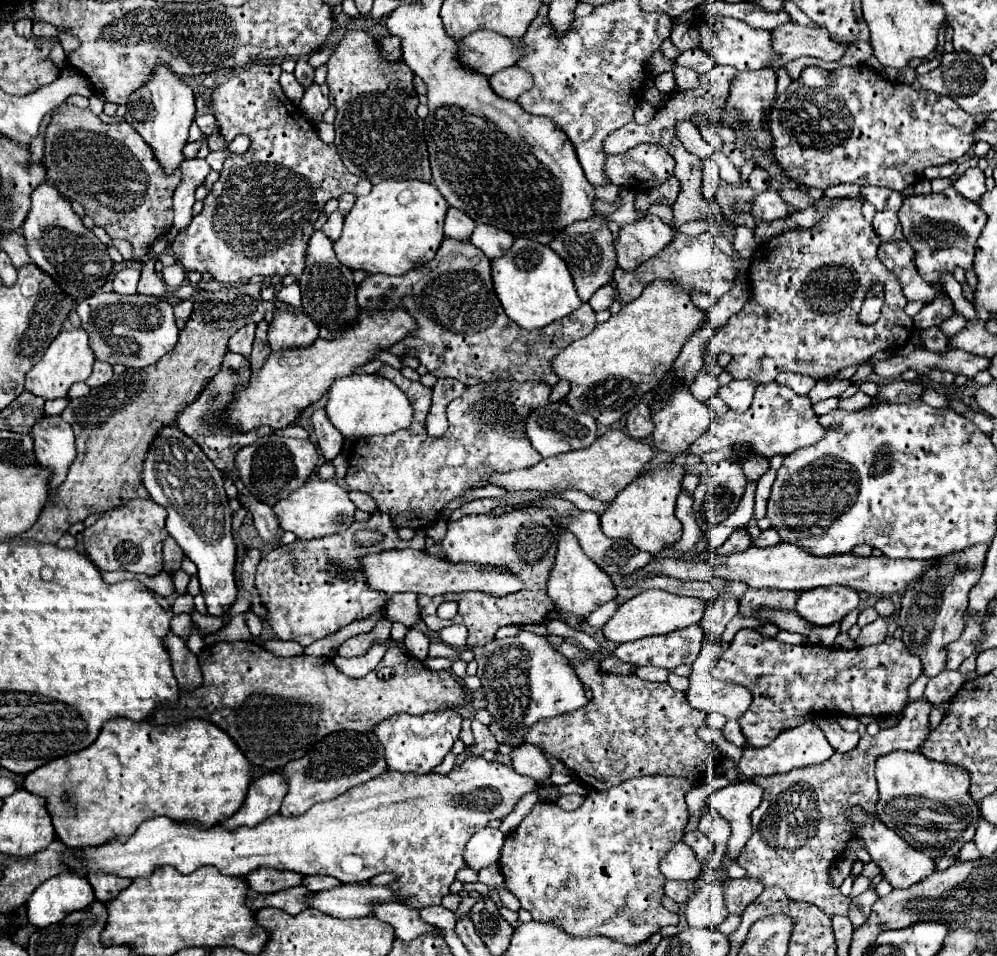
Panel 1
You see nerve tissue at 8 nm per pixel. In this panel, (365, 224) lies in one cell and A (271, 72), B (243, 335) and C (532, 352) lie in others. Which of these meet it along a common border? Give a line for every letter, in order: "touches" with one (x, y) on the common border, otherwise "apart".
A: touches (366, 193)
B: apart
C: touches (410, 269)

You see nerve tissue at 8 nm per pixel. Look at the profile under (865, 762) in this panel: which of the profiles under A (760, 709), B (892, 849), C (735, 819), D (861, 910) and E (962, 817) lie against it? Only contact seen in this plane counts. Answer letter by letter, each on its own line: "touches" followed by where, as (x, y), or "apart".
A: touches (903, 710)
B: touches (852, 819)
C: touches (751, 813)
D: touches (848, 907)
E: touches (875, 776)

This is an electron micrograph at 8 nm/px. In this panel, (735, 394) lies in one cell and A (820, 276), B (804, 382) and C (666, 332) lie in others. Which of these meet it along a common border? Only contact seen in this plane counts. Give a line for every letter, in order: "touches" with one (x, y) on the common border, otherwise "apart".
A: touches (745, 379)
B: apart
C: apart

